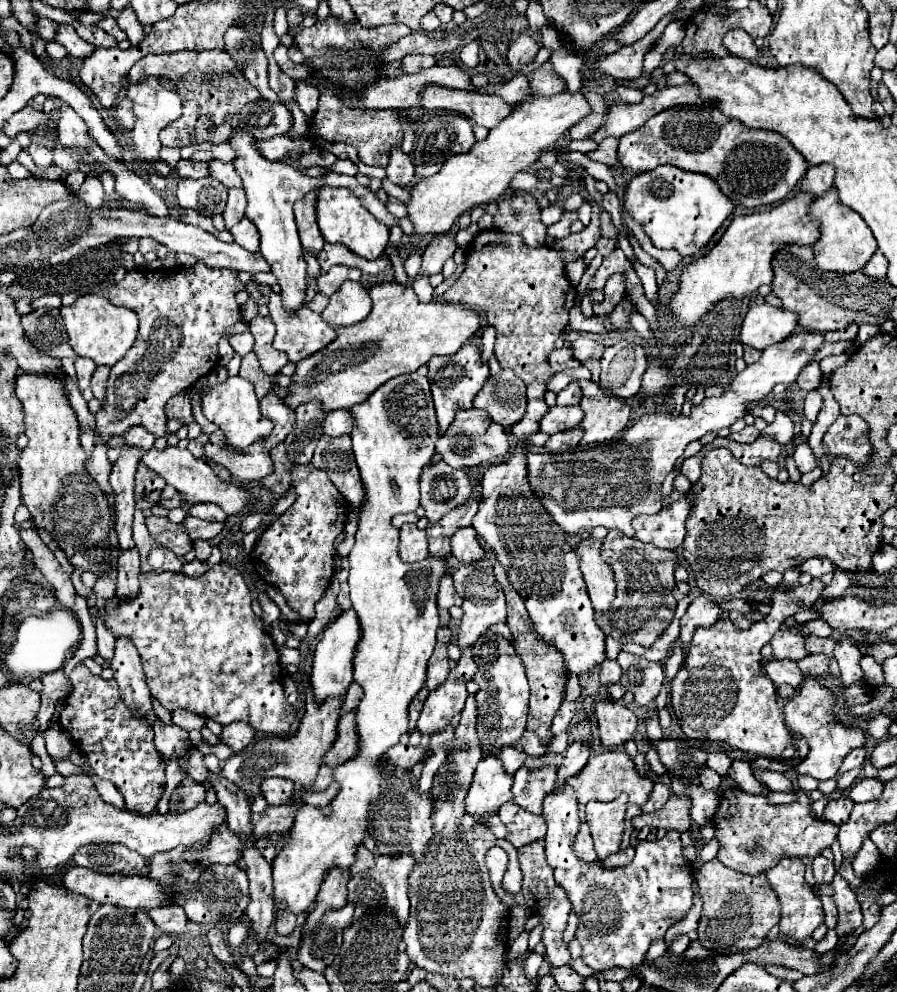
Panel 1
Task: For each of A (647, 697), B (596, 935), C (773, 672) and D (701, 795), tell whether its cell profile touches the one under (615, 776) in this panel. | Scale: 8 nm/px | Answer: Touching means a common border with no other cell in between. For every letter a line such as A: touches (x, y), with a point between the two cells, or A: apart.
A: apart
B: touches (574, 776)
C: apart
D: apart

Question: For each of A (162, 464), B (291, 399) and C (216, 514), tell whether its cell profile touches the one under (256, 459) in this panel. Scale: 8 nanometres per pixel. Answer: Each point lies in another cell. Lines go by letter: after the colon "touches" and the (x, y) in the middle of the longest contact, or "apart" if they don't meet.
A: touches (239, 482)
B: apart
C: apart

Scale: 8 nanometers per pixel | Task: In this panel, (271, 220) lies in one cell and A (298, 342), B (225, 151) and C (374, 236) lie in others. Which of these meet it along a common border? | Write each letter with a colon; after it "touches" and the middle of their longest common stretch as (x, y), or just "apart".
A: touches (286, 308)
B: touches (232, 150)
C: touches (338, 185)

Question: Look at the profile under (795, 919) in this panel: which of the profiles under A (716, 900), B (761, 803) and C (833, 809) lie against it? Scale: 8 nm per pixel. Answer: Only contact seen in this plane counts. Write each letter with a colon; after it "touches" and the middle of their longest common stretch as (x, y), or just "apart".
A: touches (776, 897)
B: touches (784, 858)
C: apart

